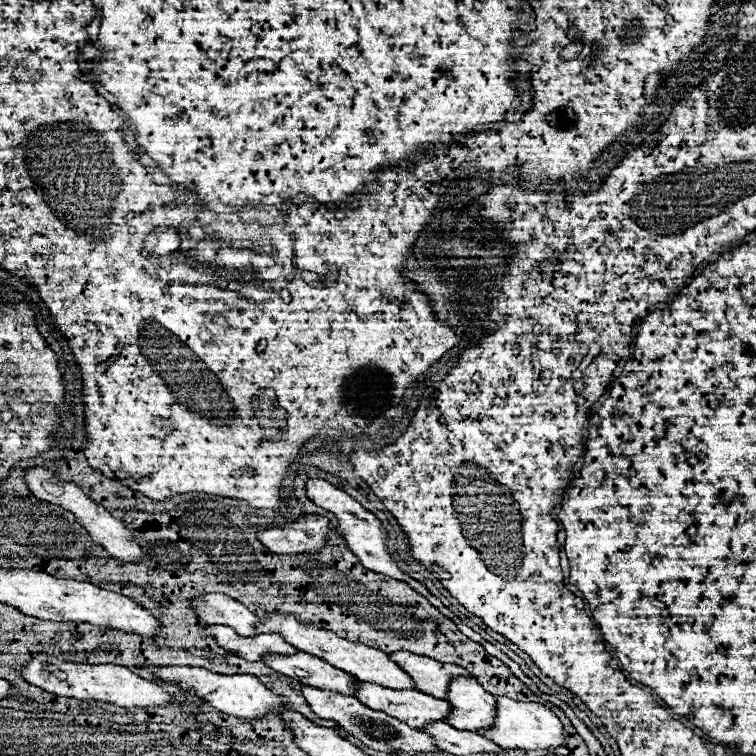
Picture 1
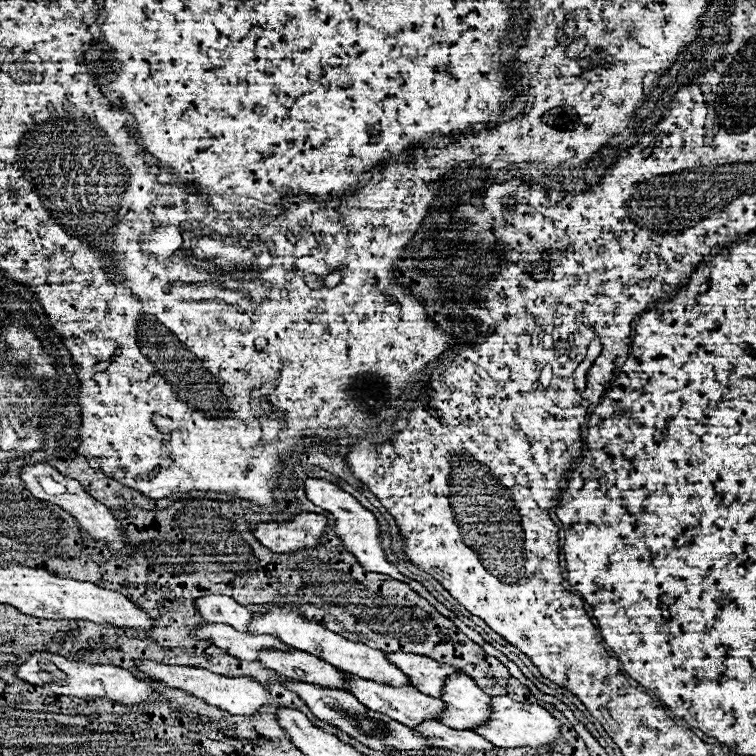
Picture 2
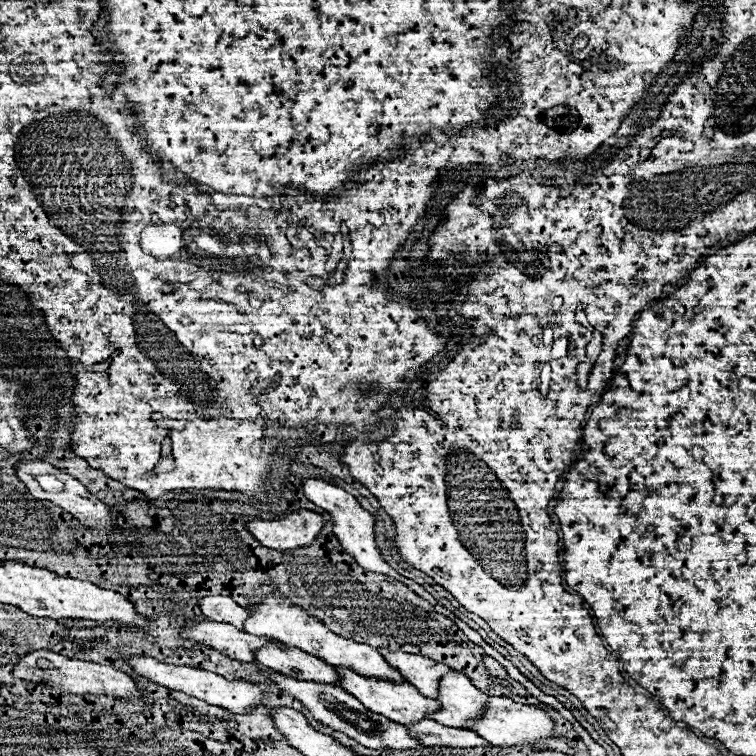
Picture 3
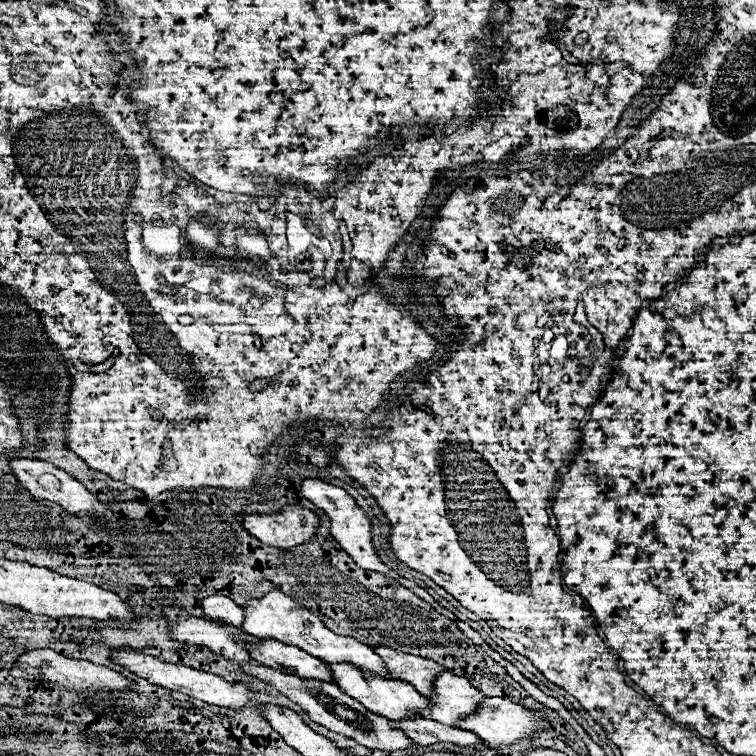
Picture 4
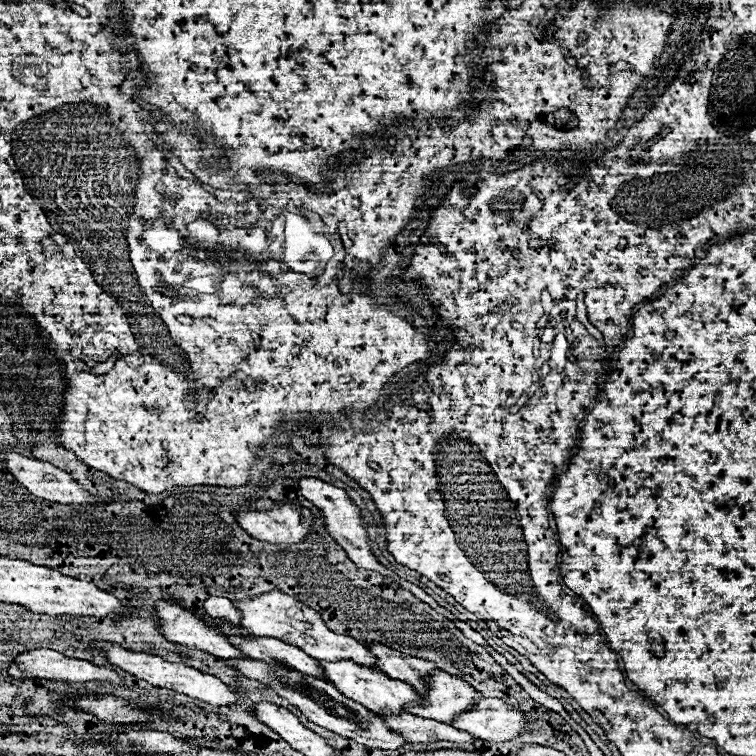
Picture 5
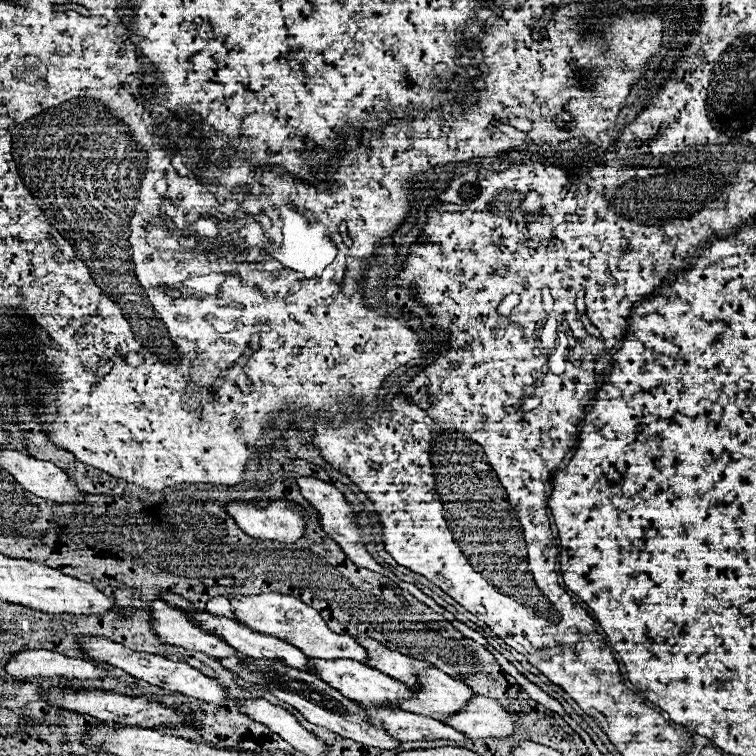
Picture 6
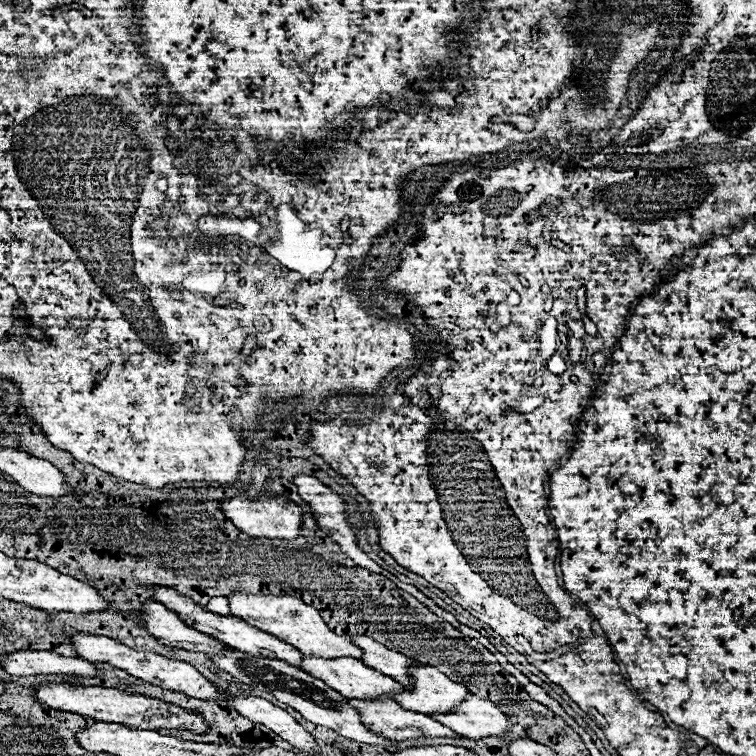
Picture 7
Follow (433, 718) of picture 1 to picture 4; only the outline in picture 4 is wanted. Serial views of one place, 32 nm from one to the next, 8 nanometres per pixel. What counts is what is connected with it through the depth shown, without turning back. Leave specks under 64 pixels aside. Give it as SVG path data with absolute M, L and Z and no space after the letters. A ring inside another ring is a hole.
M328 664L328 666L332 666L332 674L336 674L336 684L346 694L352 694L352 698L362 702L366 706L366 710L372 710L374 714L384 714L388 720L406 720L406 718L414 720L414 718L422 716L420 714L422 710L428 710L434 706L430 698L424 698L422 694L418 694L416 688L412 688L412 684L408 684L408 682L380 678L374 674L364 674L348 664Z

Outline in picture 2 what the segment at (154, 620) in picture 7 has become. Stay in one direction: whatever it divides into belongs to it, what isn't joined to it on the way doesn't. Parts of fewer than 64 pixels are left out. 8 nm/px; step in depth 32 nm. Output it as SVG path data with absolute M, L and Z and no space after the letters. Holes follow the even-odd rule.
M204 624L196 632L198 638L212 640L218 648L222 648L226 654L236 656L240 660L254 662L258 660L258 654L264 650L278 650L278 652L292 652L294 648L284 644L278 636L254 636L254 634L240 634L232 630L228 624Z

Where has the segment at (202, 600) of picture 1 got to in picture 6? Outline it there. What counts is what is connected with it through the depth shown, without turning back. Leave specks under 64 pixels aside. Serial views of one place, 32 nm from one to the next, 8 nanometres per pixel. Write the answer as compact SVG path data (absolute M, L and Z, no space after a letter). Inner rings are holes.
M214 596L206 602L206 612L212 614L212 616L226 616L226 618L234 618L236 620L236 614L234 610L230 608L230 600L224 598L224 596Z

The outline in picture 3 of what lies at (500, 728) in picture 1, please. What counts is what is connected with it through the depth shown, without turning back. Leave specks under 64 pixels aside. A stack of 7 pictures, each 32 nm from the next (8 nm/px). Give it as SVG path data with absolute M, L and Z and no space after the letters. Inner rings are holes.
M492 696L488 700L486 706L486 714L480 722L472 722L466 728L474 730L476 734L480 734L484 740L488 740L492 746L518 746L518 744L528 744L534 746L540 740L552 738L554 736L554 720L538 706L526 706L526 704L518 704L506 696Z

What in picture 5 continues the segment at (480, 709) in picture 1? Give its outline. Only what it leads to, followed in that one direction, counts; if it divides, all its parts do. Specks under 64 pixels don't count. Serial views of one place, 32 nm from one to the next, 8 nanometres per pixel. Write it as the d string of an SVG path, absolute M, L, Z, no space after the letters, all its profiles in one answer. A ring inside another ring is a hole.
M440 670L430 674L428 694L422 698L422 706L408 706L410 714L452 724L454 718L470 710L482 698L482 694L476 692L466 680Z

